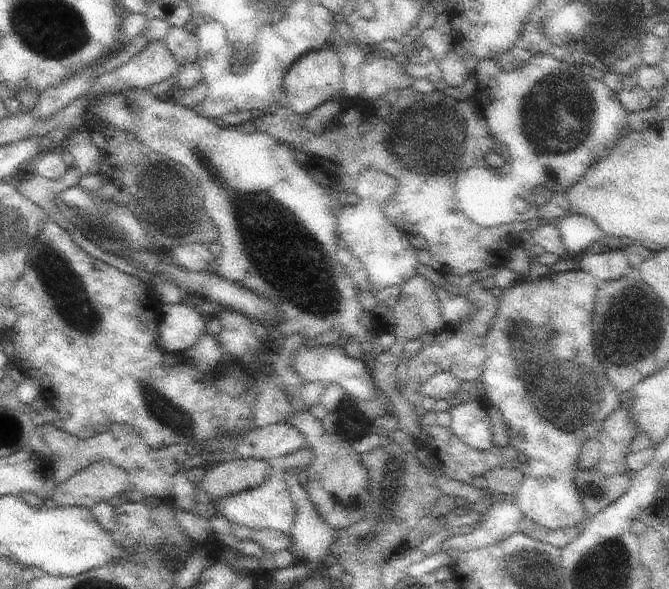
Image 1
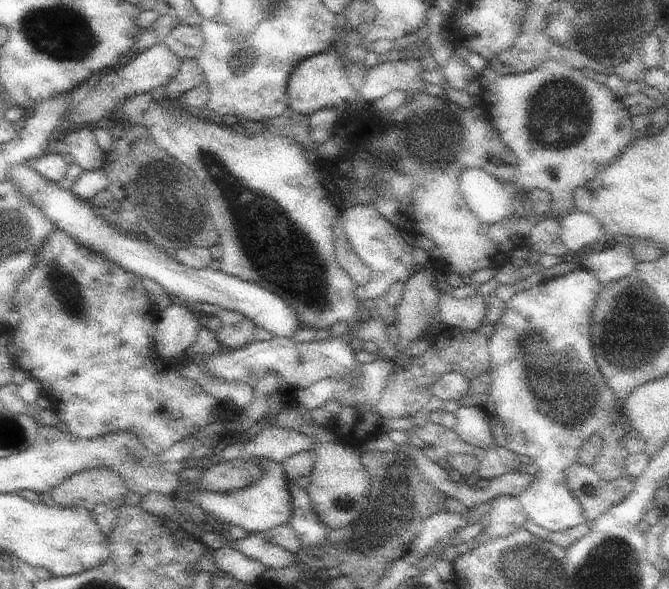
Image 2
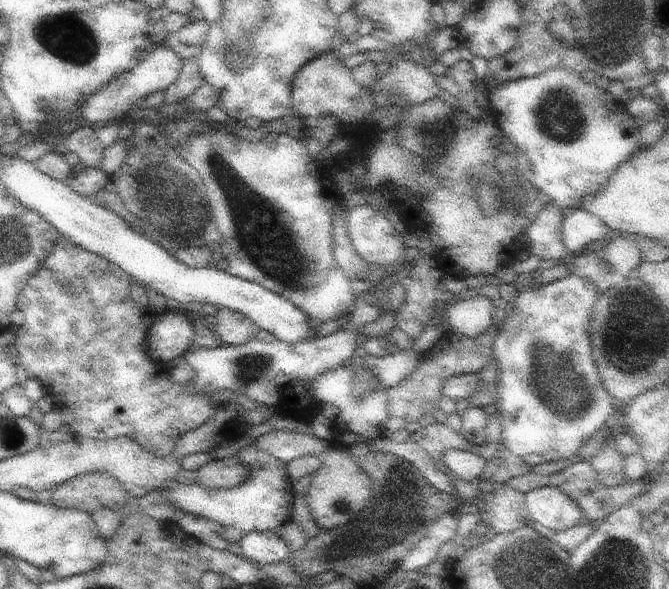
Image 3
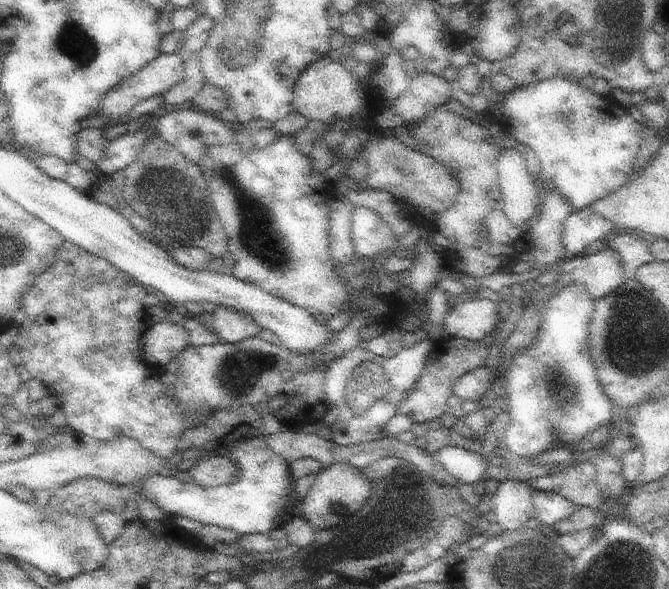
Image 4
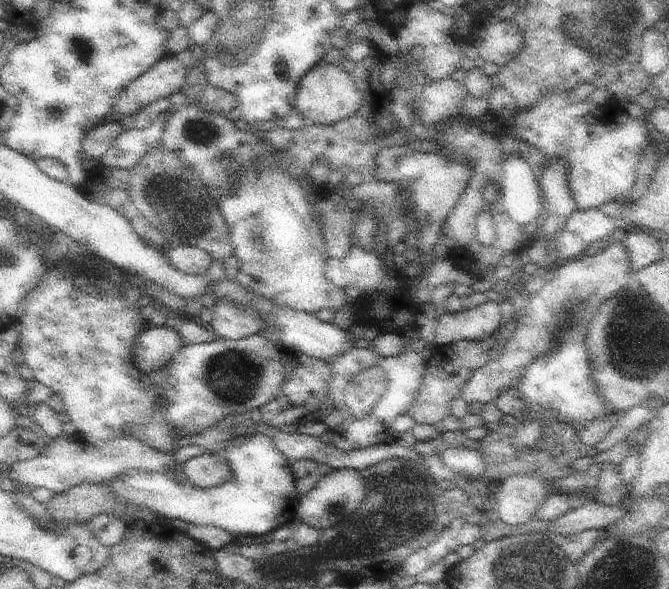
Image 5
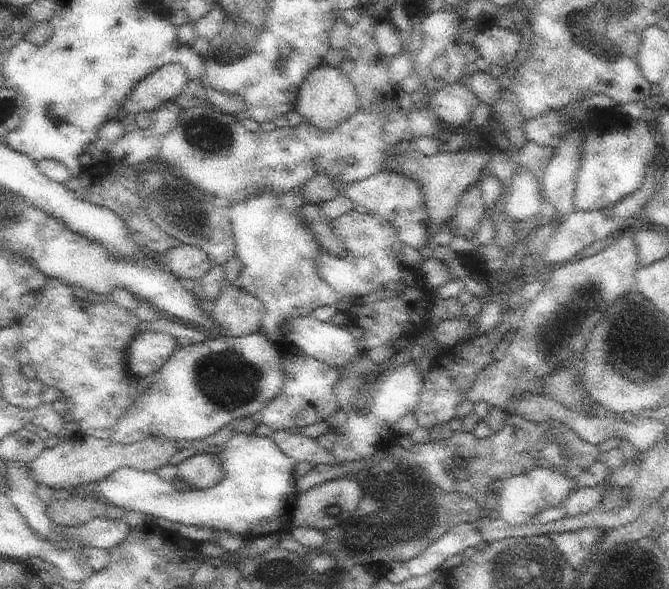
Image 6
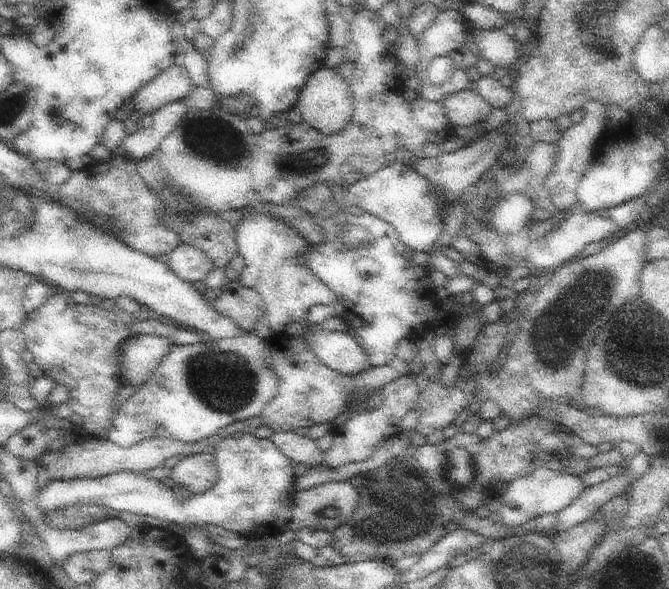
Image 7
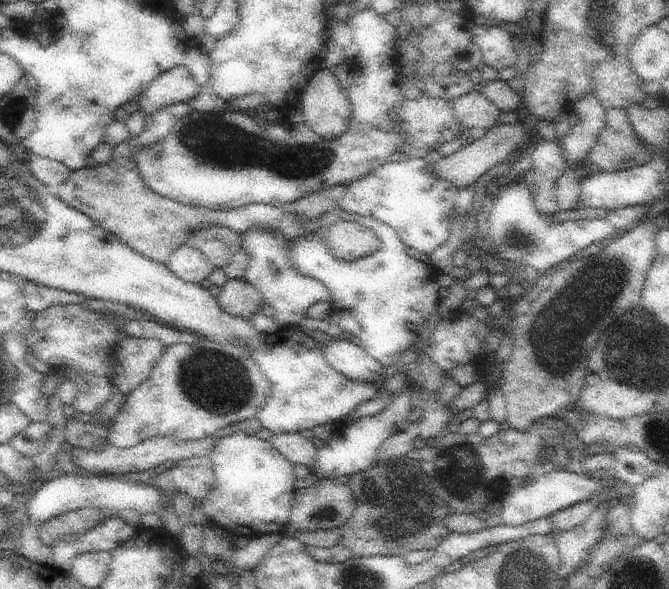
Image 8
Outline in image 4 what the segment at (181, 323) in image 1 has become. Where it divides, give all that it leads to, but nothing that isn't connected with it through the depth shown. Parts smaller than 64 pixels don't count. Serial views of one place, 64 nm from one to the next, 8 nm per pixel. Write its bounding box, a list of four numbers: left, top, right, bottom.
[143,318,190,367]

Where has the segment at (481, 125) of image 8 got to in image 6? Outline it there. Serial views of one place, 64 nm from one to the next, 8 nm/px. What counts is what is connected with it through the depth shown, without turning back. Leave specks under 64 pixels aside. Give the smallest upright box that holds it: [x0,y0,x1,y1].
[425,83,482,127]

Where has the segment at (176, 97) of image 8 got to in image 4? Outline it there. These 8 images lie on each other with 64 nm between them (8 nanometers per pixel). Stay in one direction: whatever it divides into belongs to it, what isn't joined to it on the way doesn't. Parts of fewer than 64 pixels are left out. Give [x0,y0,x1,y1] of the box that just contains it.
[97,53,184,122]

